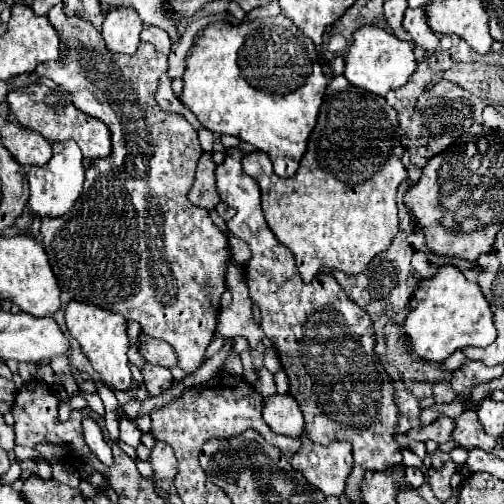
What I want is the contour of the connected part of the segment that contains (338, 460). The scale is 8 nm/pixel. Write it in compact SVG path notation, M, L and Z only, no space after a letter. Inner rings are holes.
M300 435L302 449L292 457L292 467L300 471L308 483L320 489L326 497L340 497L346 489L346 479L352 471L352 447L346 441L334 441L328 447L310 443Z

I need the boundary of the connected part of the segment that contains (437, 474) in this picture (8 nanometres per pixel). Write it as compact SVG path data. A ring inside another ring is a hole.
M451 459L443 464L442 469L430 469L428 483L430 483L430 487L432 487L432 491L434 491L434 495L438 497L440 503L446 503L448 501L448 497L452 493L450 479L452 479L452 475L457 469L458 466Z

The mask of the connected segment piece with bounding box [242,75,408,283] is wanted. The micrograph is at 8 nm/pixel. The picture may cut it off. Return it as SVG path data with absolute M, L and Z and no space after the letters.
M334 75L326 87L318 123L308 139L307 150L298 169L300 171L294 177L278 177L272 171L268 155L262 151L244 155L244 171L254 177L262 189L264 217L276 239L294 253L296 267L304 283L310 283L318 271L328 269L338 269L346 275L358 275L378 253L390 247L392 239L398 233L396 189L408 177L402 163L404 147L400 143L398 131L400 125L396 111L386 103L384 97L370 95L368 91L362 91L358 87L350 87L344 75Z

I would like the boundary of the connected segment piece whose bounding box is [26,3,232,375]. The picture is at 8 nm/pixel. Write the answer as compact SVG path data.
M56 5L48 11L48 19L50 23L56 27L56 31L62 37L62 47L60 53L64 55L64 61L52 61L52 63L42 63L36 67L34 73L26 73L28 83L32 85L36 81L36 77L50 77L52 81L56 81L62 89L66 89L72 95L74 107L90 117L100 119L102 123L108 125L110 133L112 133L112 153L106 159L98 159L90 165L90 169L86 169L86 181L84 181L84 191L80 195L80 199L74 203L72 211L68 211L66 215L58 217L58 219L42 219L42 245L44 251L50 259L52 271L60 283L60 289L68 291L72 295L74 301L80 303L90 303L96 307L102 307L106 311L112 313L120 313L124 319L132 319L136 323L140 323L142 333L150 335L150 337L158 337L166 343L170 343L170 347L174 347L174 353L178 355L178 367L184 369L188 375L192 375L194 371L198 371L198 367L206 361L206 347L210 345L214 331L216 331L216 319L220 313L220 299L222 293L226 291L226 267L232 261L232 253L228 247L228 237L212 223L210 215L206 209L198 209L188 201L188 191L194 183L194 173L196 173L196 163L202 155L202 147L198 141L198 133L194 131L194 127L176 113L166 113L158 107L158 103L154 101L154 93L158 87L158 77L162 73L166 73L166 55L158 53L154 47L150 47L150 43L140 43L138 51L134 55L120 55L120 53L112 53L106 49L102 35L98 33L96 27L92 27L90 23L86 23L86 19L78 19L78 17L68 17L64 13L64 5Z

